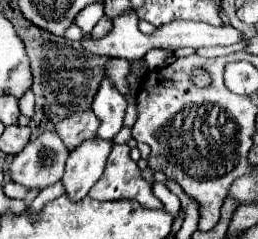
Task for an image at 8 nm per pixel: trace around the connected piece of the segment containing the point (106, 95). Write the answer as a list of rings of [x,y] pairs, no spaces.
[[[105,78],[101,82],[101,90],[97,92],[97,98],[93,100],[93,112],[99,118],[97,138],[103,138],[103,140],[115,138],[115,134],[123,128],[125,108],[127,108],[127,102],[123,94]]]

